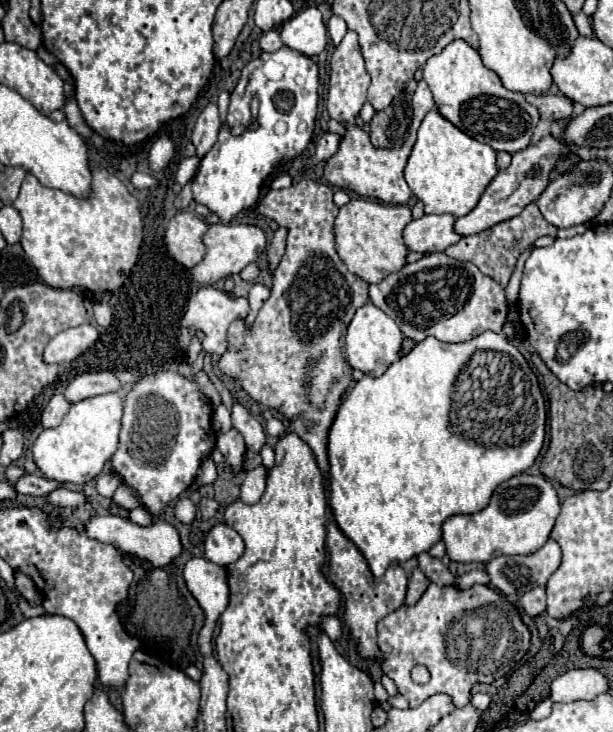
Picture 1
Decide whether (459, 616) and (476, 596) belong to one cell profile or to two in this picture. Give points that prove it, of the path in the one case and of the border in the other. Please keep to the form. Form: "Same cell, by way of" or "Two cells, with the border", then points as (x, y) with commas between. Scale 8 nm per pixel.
Same cell, by way of (455, 611), (469, 603)

